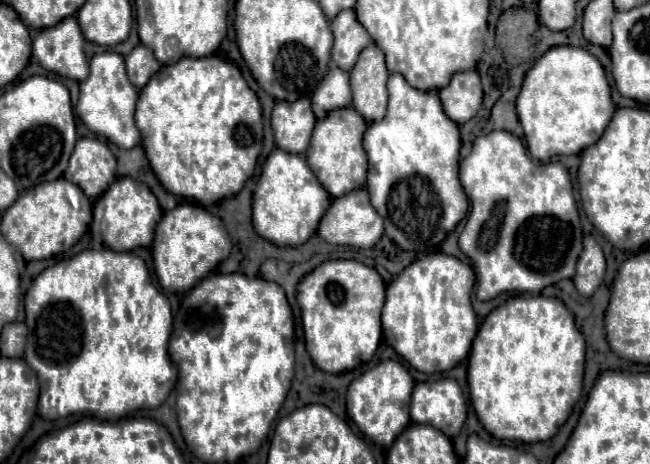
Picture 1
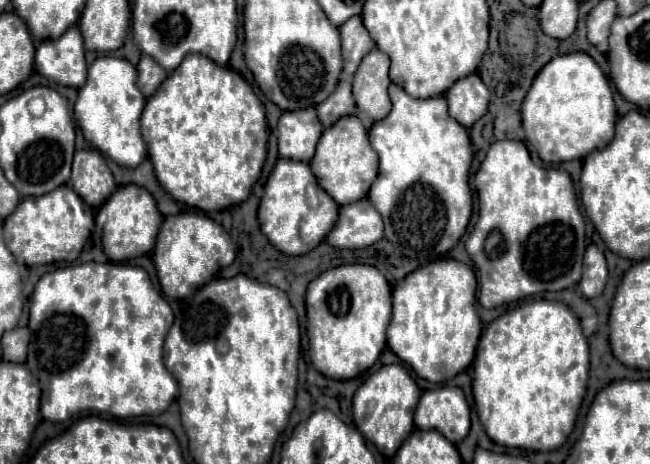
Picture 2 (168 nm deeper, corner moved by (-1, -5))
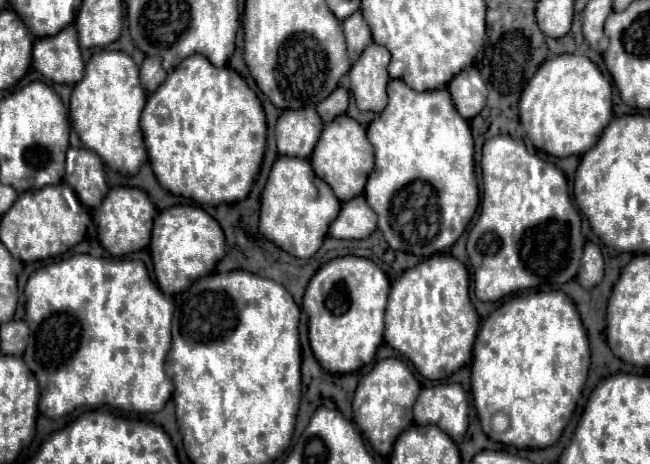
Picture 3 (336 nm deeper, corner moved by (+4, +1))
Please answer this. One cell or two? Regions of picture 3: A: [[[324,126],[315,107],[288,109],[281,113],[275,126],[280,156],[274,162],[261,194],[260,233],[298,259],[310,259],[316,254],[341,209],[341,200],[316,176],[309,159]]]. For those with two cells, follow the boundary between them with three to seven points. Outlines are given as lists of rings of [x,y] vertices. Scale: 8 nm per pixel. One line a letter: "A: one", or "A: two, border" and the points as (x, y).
A: two, border (280, 155), (294, 156), (308, 159)

